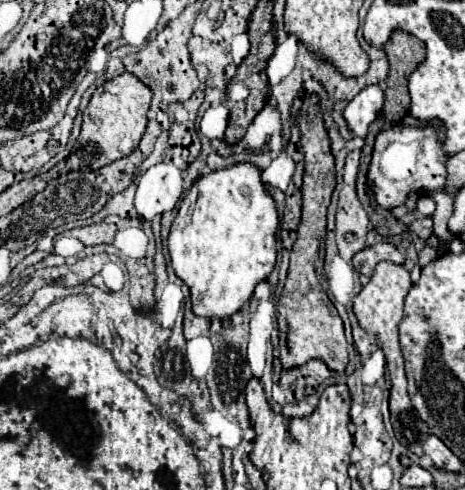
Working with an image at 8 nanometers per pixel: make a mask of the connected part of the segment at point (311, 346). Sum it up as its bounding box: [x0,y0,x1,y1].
[277,114,347,372]

